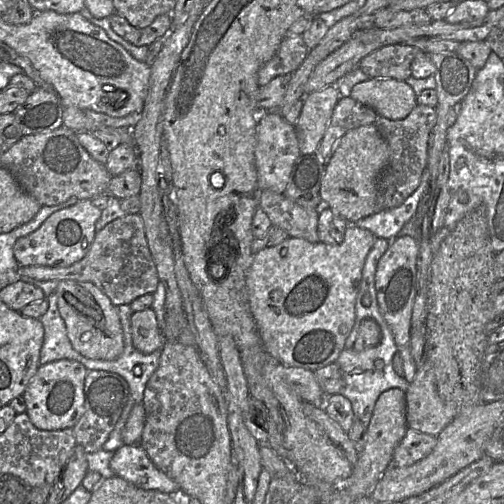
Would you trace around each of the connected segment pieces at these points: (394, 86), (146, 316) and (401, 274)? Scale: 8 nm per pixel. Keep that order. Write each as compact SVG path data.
M370 78L353 86L350 97L373 108L390 120L406 118L418 104L417 95L406 81Z
M152 308L132 313L131 334L134 347L144 354L161 350L166 341Z
M405 235L398 236L390 240L390 245L382 257L379 259L375 273L376 299L380 312L389 326L398 354L403 361L404 376L411 383L417 373L418 367L411 355L411 317L418 291L417 277L417 257L419 253L419 243L415 238Z

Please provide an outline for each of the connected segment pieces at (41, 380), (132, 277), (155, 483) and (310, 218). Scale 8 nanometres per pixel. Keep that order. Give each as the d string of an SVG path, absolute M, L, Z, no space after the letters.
M60 359L42 364L29 381L23 397L26 413L41 430L72 428L84 412L84 382L88 369L76 360Z
M128 213L96 232L86 255L70 266L19 266L17 273L39 281L91 282L110 299L114 306L130 304L142 295L153 294L159 283L157 270L145 237L143 221L138 213Z
M124 444L113 454L110 467L138 488L159 490L168 494L182 494L179 485L160 470L139 444Z
M260 190L259 207L268 215L272 225L285 230L289 237L303 238L311 243L320 241L317 210L304 208L285 194L272 190Z

